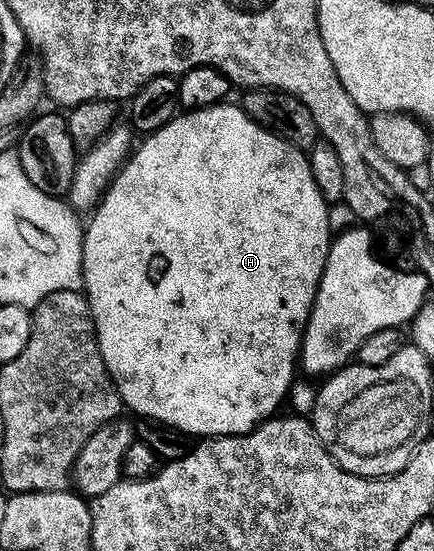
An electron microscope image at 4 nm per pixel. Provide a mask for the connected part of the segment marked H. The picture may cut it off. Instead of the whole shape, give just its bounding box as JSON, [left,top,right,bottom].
[82,104,334,436]

